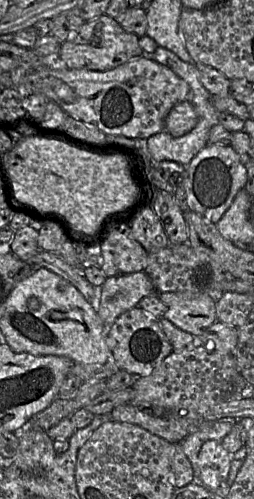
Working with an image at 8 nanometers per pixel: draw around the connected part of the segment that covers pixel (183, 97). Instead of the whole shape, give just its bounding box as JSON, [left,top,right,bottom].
[25,58,189,139]

